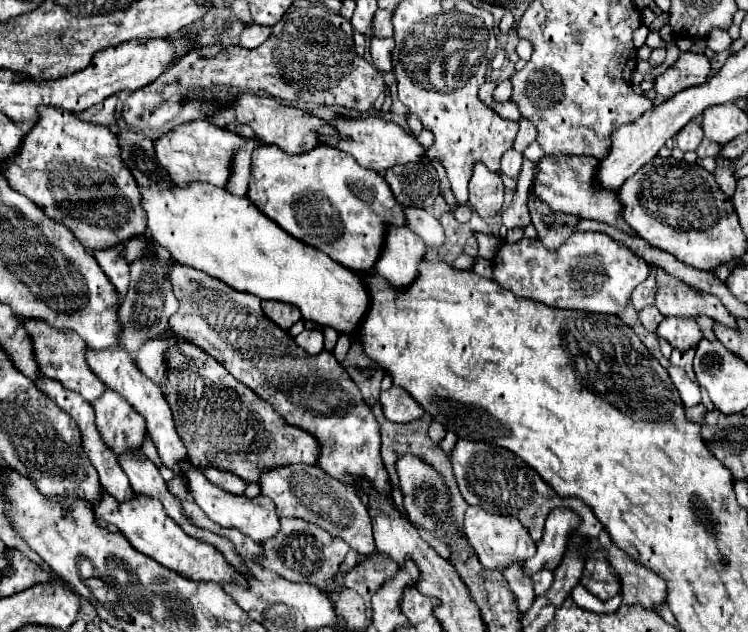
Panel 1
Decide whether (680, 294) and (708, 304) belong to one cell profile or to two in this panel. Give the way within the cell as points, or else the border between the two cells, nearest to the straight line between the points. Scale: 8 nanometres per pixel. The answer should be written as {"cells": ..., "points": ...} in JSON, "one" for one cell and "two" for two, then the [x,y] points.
{"cells":"one","points":[[693,301]]}

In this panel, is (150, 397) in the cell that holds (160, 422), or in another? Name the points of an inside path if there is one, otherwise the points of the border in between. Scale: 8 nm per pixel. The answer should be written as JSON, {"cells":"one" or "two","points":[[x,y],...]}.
{"cells":"one","points":[[156,410]]}

